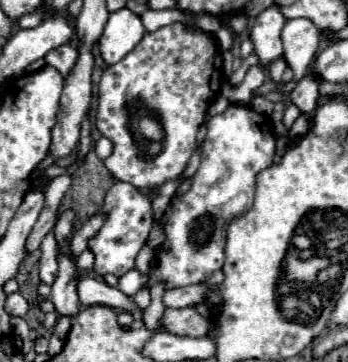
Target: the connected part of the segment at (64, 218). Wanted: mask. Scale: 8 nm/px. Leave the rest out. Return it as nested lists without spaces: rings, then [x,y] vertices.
[[[71,208],[63,210],[63,212],[59,214],[59,218],[57,218],[55,228],[53,228],[55,238],[57,238],[59,244],[63,244],[63,242],[71,236],[71,232],[73,232],[73,224],[75,224],[75,212],[73,212]]]

